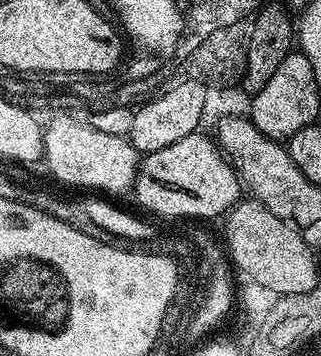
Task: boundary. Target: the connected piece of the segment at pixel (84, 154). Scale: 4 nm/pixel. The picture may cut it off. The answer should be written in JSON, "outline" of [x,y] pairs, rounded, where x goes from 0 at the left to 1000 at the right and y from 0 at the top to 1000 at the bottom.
{"outline":[[[190,323],[181,340],[165,340],[137,365],[140,424],[134,433],[137,461],[153,461],[153,475],[202,520],[255,520],[265,531],[318,531],[318,545],[393,542],[414,528],[414,511],[427,503],[427,466],[433,433],[427,416],[393,388],[330,379],[321,368],[296,368],[262,337],[237,340],[237,326]]]}

